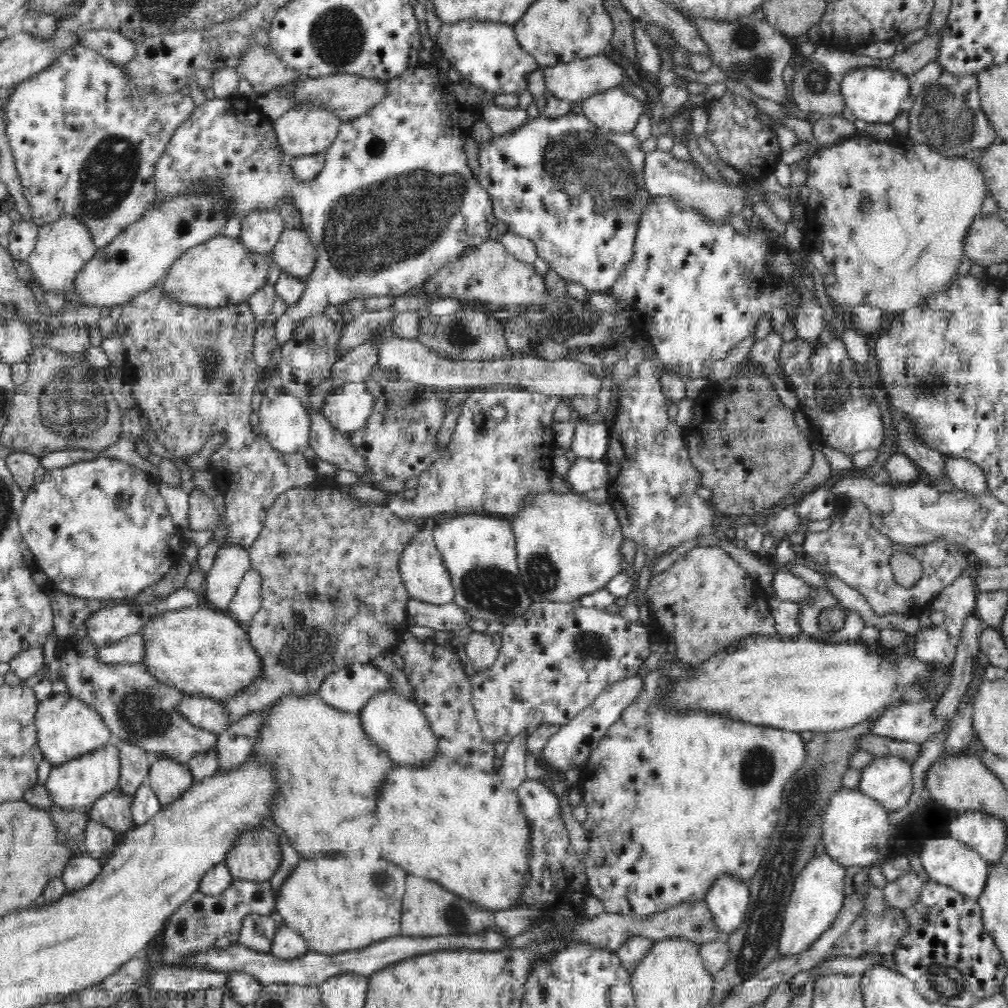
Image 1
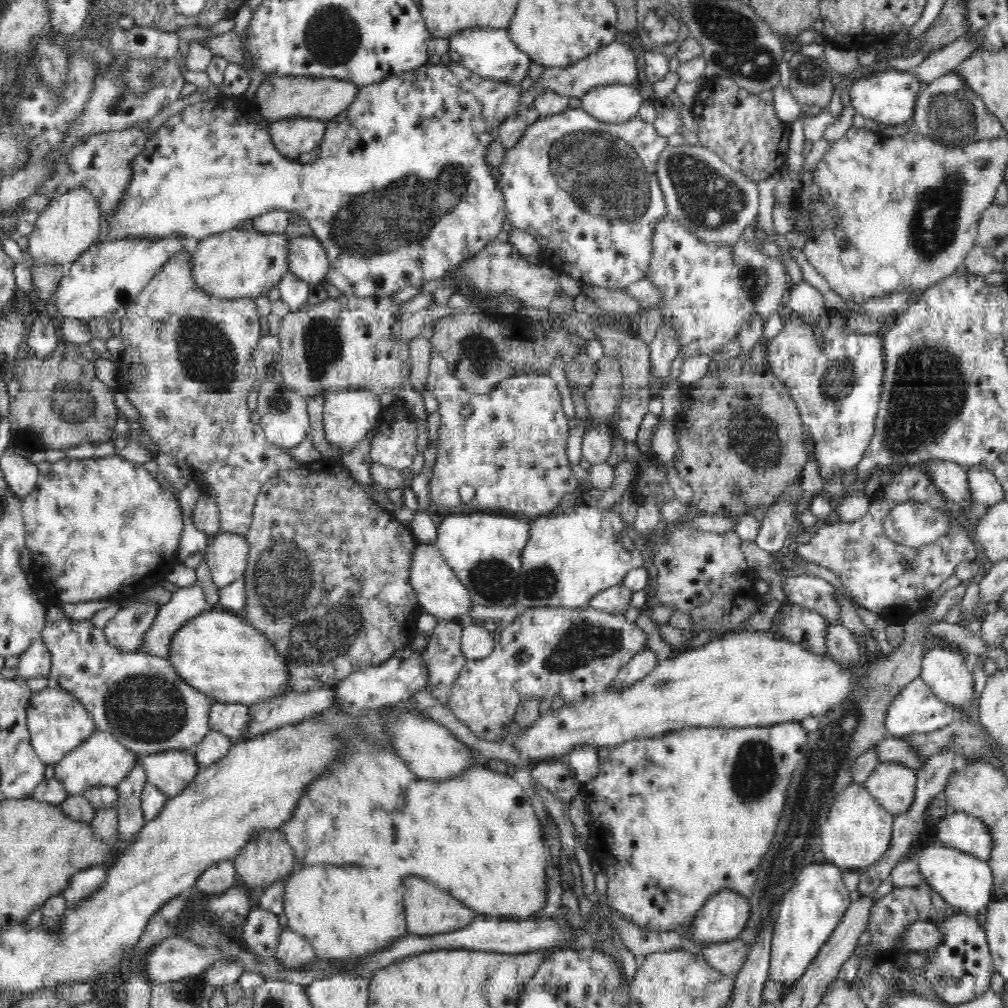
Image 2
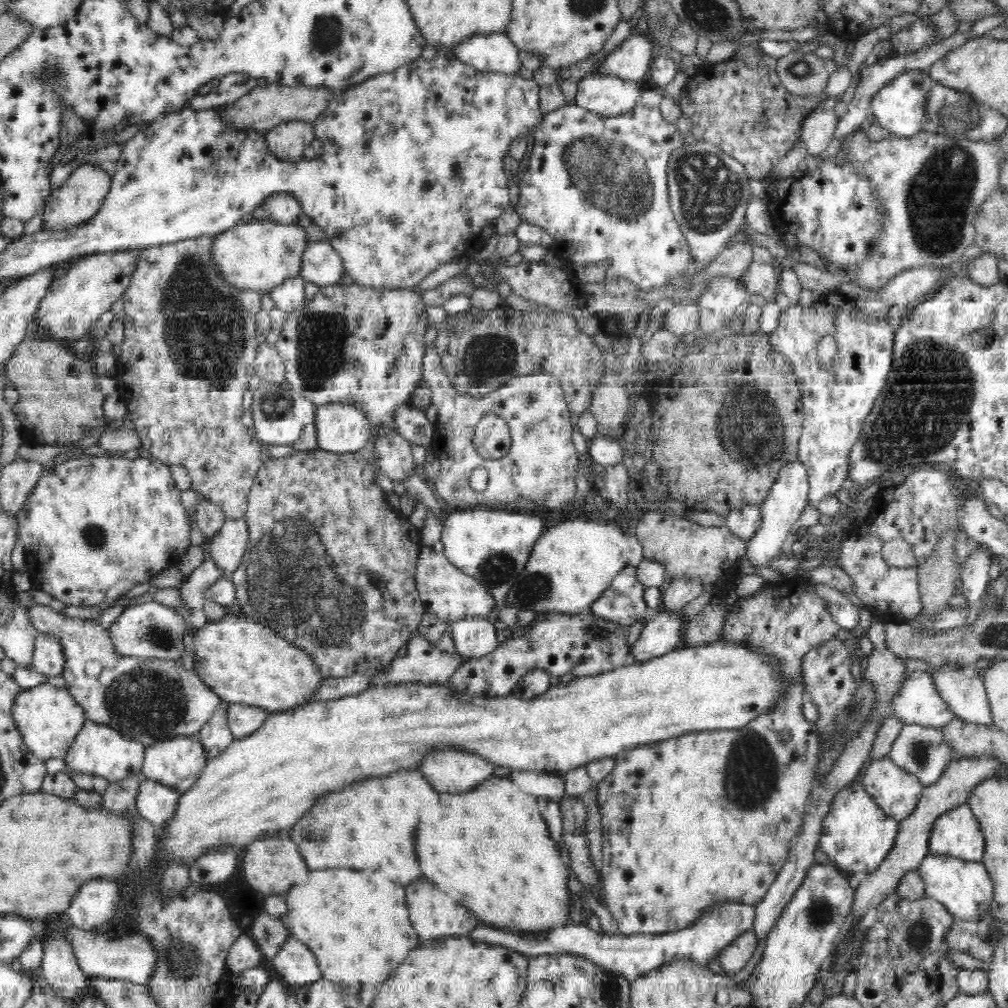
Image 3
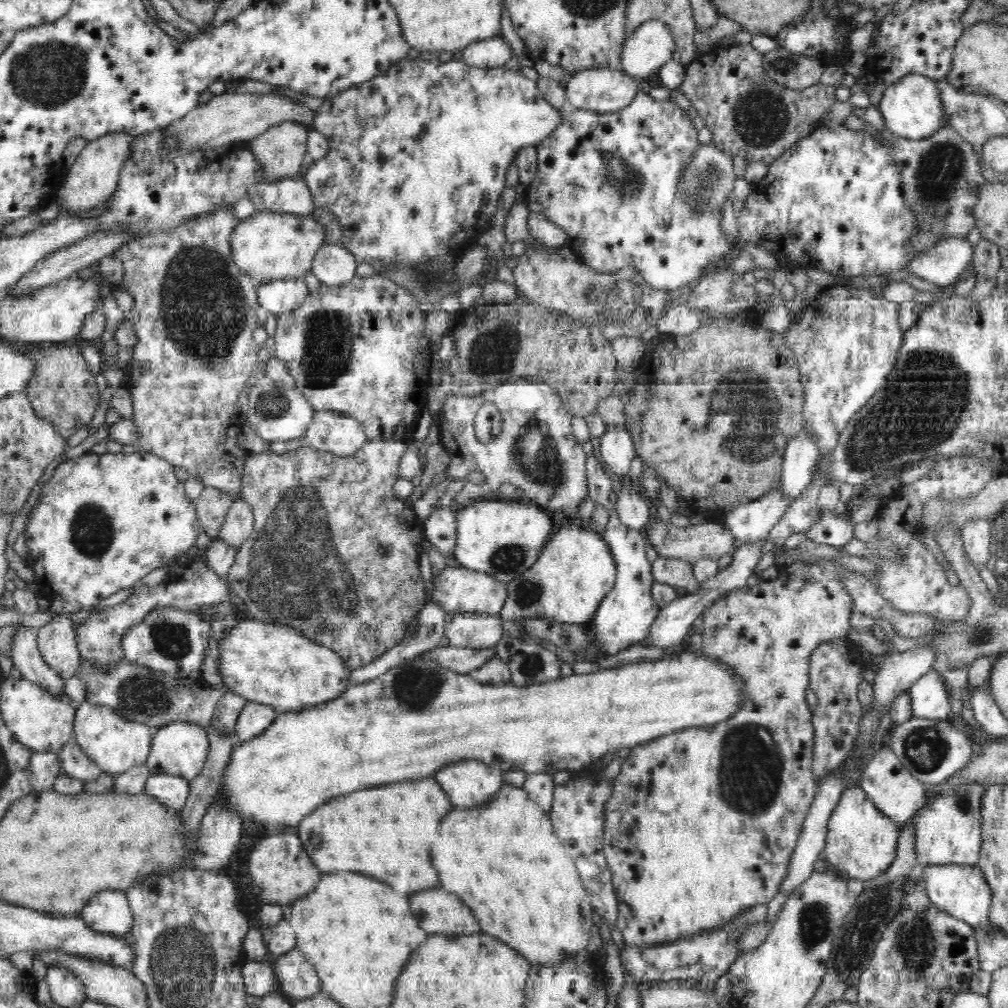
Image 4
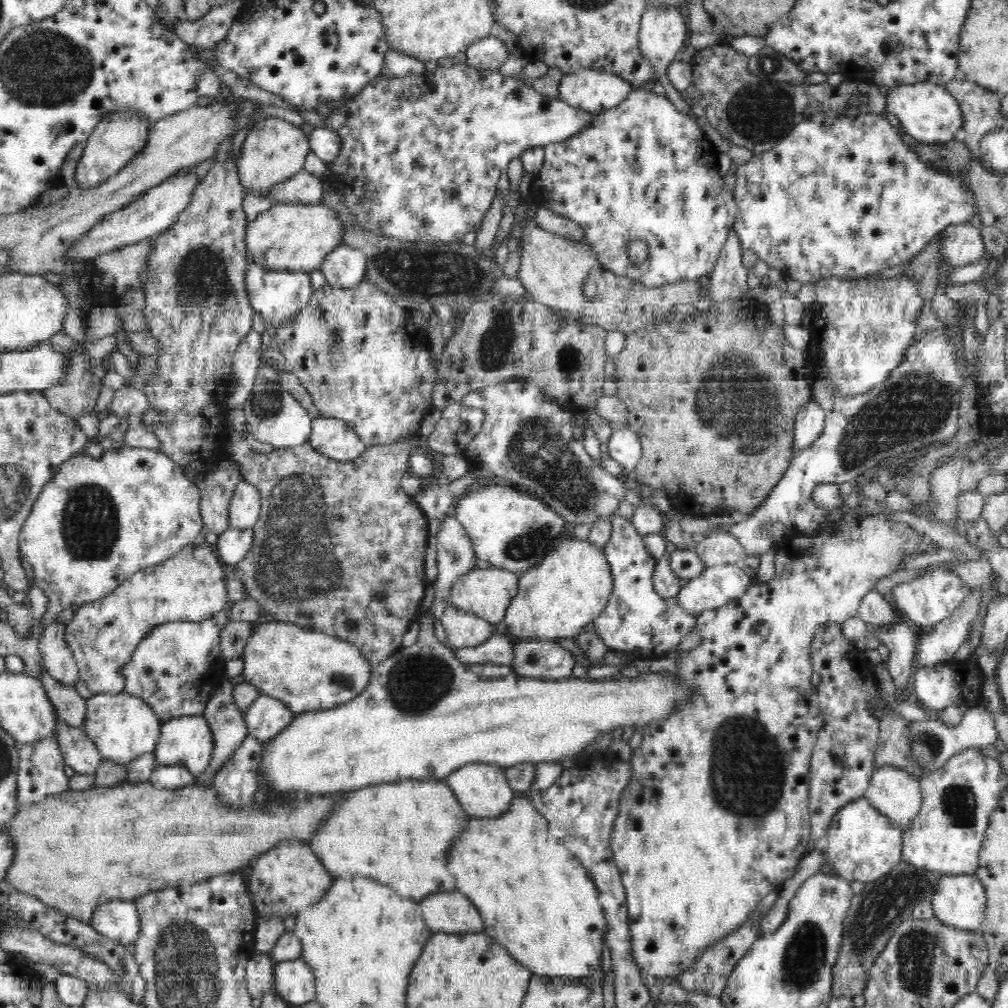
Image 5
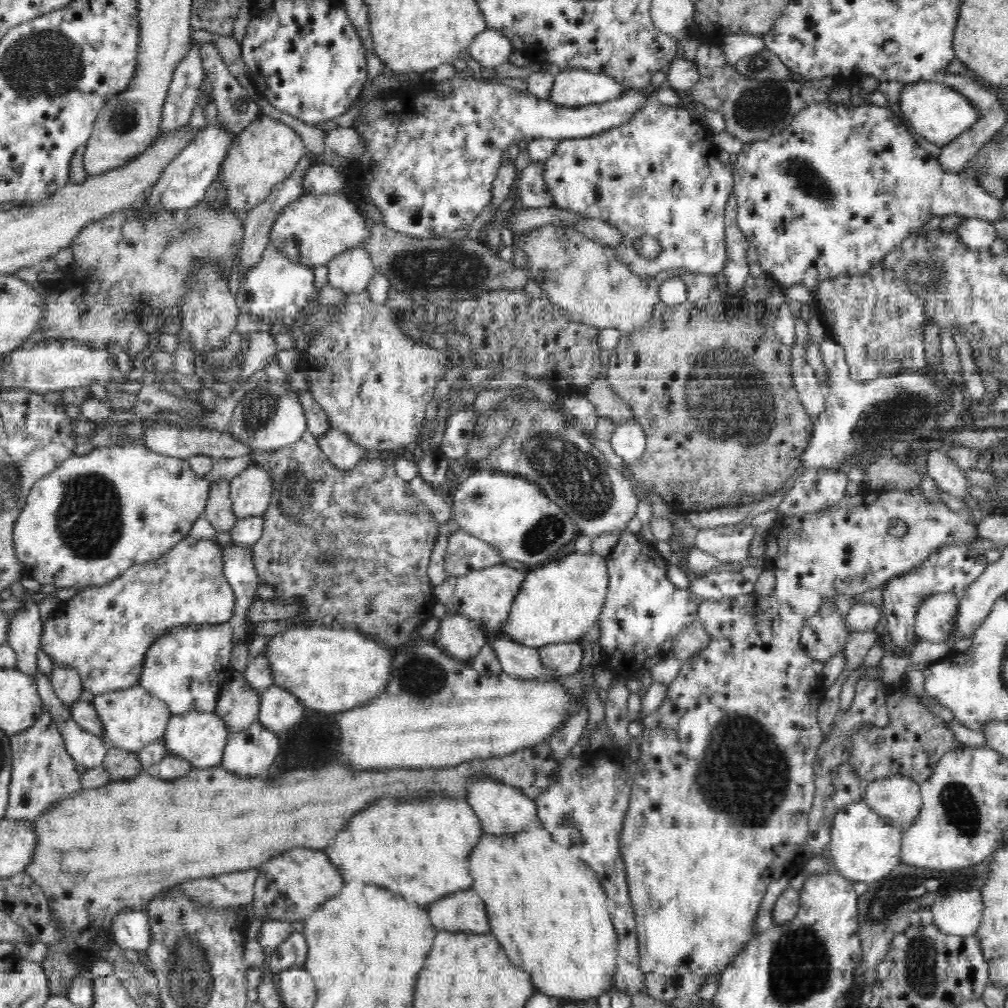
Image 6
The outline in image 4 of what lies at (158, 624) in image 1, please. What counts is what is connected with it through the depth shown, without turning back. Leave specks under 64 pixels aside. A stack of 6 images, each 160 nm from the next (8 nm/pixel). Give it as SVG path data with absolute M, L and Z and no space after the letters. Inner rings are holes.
M246 619L225 630L218 646L218 672L229 692L243 696L247 701L269 704L278 713L293 713L337 699L352 686L350 670L330 648L308 640L290 626Z

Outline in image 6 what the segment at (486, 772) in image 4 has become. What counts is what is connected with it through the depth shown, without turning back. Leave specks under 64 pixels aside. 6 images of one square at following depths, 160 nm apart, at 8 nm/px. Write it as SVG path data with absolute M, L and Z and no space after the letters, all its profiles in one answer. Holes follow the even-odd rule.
M484 776L474 778L468 786L467 803L481 820L484 833L516 835L528 831L534 823L538 823L537 805L534 804L533 799L522 794L517 788L498 782L498 779Z

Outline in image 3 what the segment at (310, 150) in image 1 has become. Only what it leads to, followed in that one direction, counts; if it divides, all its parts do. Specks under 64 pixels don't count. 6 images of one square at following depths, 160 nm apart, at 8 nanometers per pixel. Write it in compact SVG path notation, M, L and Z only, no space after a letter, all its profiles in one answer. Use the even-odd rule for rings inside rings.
M286 121L266 131L266 148L286 162L296 163L304 158L307 146L316 139L314 124Z

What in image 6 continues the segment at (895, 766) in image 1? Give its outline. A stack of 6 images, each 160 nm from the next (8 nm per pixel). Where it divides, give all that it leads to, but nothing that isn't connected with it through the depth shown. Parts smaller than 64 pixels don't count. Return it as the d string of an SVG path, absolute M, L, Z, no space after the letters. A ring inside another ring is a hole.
M902 775L868 783L862 800L901 830L907 829L914 822L923 805L919 784Z

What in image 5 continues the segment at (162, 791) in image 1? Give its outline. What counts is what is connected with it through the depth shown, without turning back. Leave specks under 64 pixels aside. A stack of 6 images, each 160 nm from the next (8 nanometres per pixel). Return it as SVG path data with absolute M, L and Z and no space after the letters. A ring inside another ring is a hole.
M202 715L180 716L163 723L158 744L153 750L156 766L176 764L200 775L209 766L213 756L213 732Z

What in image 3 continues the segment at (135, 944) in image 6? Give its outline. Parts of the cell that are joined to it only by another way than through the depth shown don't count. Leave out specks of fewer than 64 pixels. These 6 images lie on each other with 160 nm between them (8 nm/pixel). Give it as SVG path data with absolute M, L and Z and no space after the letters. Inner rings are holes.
M90 880L84 884L84 888L74 896L73 903L66 910L71 924L76 928L86 930L101 930L110 927L110 920L116 918L116 912L120 909L122 894L116 881L112 880Z

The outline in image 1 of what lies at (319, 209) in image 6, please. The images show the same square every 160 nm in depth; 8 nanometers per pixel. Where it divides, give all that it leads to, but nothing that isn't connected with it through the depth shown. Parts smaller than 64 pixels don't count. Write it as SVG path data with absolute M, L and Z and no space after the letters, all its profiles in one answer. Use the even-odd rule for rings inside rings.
M221 233L183 252L159 284L165 288L165 296L179 304L218 308L245 302L259 291L267 282L272 262L272 253L250 252L238 238L232 239Z

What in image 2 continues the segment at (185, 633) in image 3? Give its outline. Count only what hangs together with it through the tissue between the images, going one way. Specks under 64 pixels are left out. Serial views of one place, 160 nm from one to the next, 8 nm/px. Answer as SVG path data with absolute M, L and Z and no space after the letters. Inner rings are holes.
M133 603L120 607L115 616L103 626L106 640L121 651L136 651L142 644L144 633L152 626L159 611L156 604Z

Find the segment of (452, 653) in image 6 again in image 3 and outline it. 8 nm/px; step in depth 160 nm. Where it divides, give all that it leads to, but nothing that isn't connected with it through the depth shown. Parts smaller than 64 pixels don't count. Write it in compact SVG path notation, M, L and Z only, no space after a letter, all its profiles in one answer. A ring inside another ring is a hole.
M468 616L452 622L449 628L457 654L468 659L490 654L499 645L488 617Z

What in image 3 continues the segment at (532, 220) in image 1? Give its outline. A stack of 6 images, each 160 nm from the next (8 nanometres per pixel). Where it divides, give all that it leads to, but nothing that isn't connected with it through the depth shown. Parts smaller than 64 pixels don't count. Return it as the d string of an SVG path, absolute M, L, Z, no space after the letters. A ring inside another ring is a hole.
M571 102L558 110L544 114L544 119L535 128L533 132L534 142L531 151L530 160L526 171L520 176L520 196L518 205L513 206L520 215L523 222L532 223L543 228L553 237L552 246L547 249L553 250L558 255L563 255L566 262L572 262L576 265L600 265L602 262L610 262L606 270L606 279L625 278L631 282L638 291L649 291L655 288L664 288L668 280L676 278L682 274L690 262L690 250L688 250L688 241L684 238L680 226L675 221L670 202L669 192L667 189L667 164L670 154L676 148L683 145L684 137L676 126L666 122L659 107L649 108L636 104L630 112L622 113L618 116L602 116L596 111L581 107L575 102Z

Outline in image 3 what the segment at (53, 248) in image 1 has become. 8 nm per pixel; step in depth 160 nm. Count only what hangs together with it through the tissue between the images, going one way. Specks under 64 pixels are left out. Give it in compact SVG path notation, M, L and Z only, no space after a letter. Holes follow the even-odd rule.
M88 163L76 170L46 200L41 214L41 230L78 228L80 224L92 220L110 192L112 177L99 165Z

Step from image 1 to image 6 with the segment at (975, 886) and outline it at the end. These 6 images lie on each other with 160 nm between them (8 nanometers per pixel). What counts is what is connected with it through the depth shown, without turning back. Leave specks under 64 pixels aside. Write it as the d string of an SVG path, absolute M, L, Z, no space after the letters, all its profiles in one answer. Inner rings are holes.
M981 890L956 891L949 896L941 897L928 908L933 915L933 925L947 935L970 936L976 935L976 931L982 923L983 897Z

